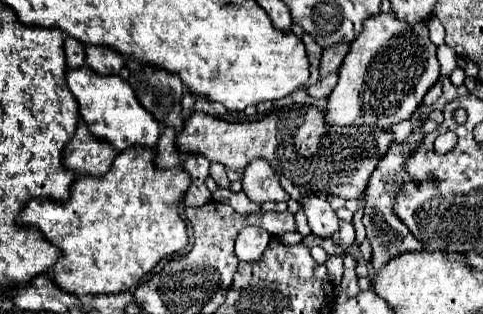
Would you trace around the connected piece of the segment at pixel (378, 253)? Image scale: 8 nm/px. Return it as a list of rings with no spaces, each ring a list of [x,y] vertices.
[[[417,129],[415,133],[411,133],[405,143],[393,143],[389,147],[389,151],[381,157],[381,161],[377,163],[377,169],[373,171],[371,179],[369,179],[369,187],[365,191],[365,229],[367,229],[367,239],[371,241],[373,247],[373,261],[371,267],[375,271],[379,271],[389,259],[407,253],[407,251],[421,251],[423,245],[411,235],[411,231],[407,231],[407,227],[399,221],[399,217],[393,213],[393,201],[399,193],[399,187],[403,185],[403,181],[409,179],[409,173],[403,169],[403,161],[413,153],[413,149],[417,149],[421,143],[421,129]]]

